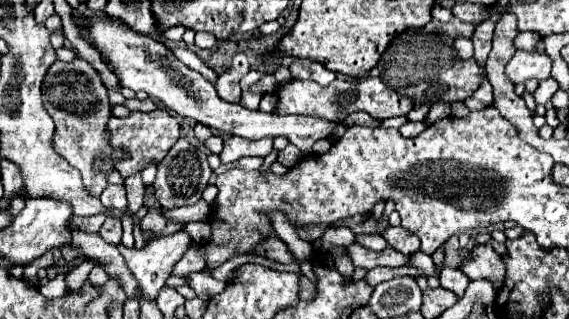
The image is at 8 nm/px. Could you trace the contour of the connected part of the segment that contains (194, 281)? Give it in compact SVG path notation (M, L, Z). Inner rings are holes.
M196 272L196 274L188 274L186 276L186 284L196 292L196 296L200 296L202 300L210 300L212 296L220 294L220 290L224 290L226 282L214 280L208 272Z

